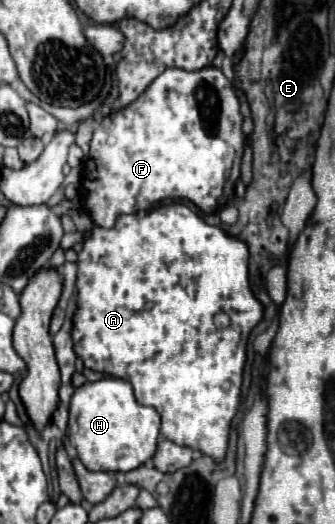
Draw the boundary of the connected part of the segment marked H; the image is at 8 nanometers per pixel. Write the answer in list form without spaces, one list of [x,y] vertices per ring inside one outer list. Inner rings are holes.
[[[102,378],[82,384],[72,394],[66,433],[90,472],[128,472],[154,456],[160,438],[160,414],[140,406],[126,380]]]

